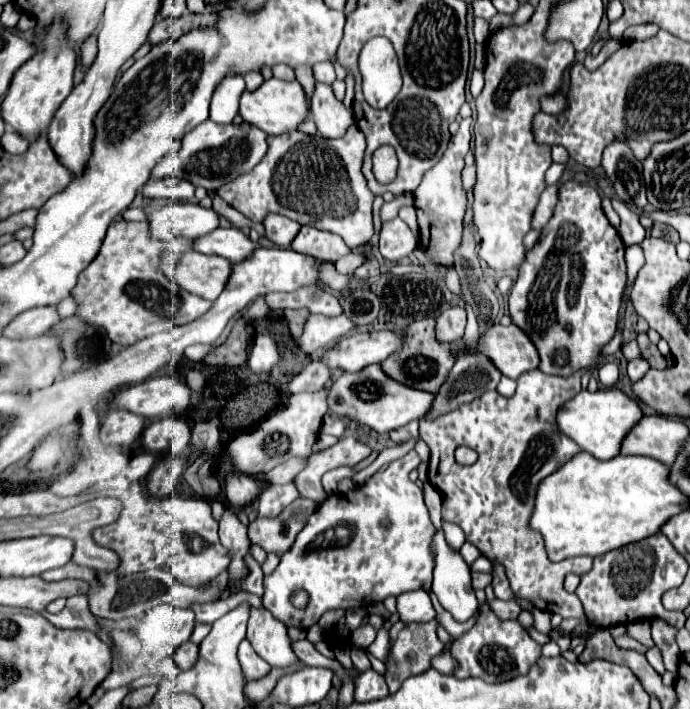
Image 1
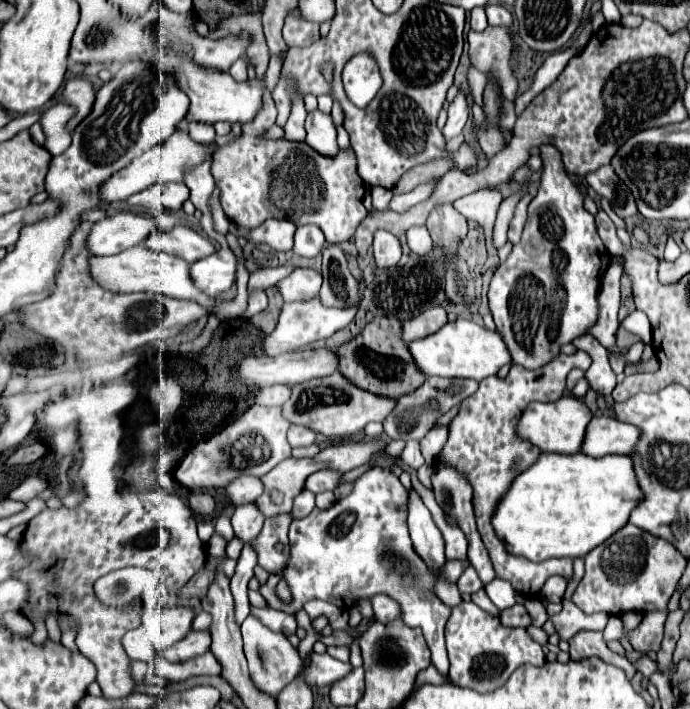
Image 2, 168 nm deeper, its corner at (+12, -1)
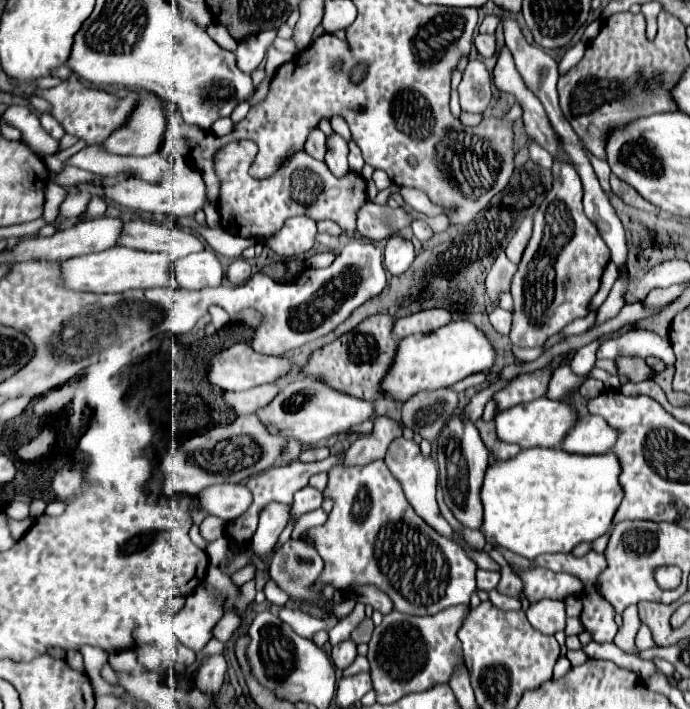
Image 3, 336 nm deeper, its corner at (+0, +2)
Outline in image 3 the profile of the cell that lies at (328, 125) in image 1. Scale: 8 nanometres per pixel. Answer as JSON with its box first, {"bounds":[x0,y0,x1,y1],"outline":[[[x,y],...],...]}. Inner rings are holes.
{"bounds":[326,134,350,176],"outline":[[[334,134],[328,138],[328,152],[326,152],[326,166],[330,168],[330,172],[334,176],[346,176],[350,170],[348,170],[348,144],[342,136]]]}

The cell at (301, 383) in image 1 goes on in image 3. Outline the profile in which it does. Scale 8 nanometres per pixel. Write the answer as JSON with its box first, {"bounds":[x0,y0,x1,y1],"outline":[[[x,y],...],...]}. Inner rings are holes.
{"bounds":[224,384,278,416],"outline":[[[262,384],[244,392],[226,392],[224,402],[236,412],[236,416],[240,416],[254,412],[260,406],[266,406],[268,400],[272,400],[276,394],[278,394],[278,386]]]}

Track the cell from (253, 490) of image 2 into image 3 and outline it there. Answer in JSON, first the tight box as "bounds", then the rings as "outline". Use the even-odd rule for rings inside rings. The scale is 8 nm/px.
{"bounds":[196,484,252,520],"outline":[[[218,484],[196,494],[196,500],[206,514],[234,520],[252,504],[252,494],[244,484]]]}

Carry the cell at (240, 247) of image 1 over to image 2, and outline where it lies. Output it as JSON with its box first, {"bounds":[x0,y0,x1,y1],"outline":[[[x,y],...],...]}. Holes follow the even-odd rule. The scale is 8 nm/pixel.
{"bounds":[146,225,216,263],"outline":[[[184,225],[174,227],[170,233],[160,233],[160,231],[152,233],[146,241],[146,247],[182,257],[188,263],[200,261],[200,259],[216,253],[216,247],[206,237],[202,237],[200,233],[196,233],[194,229],[184,227]]]}

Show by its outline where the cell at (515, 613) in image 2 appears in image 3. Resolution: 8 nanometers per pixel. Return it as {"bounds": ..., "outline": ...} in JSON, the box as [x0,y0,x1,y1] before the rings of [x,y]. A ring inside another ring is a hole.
{"bounds":[526,600,566,634],"outline":[[[540,600],[526,610],[526,616],[528,622],[542,634],[556,634],[566,626],[564,602],[560,600]]]}

